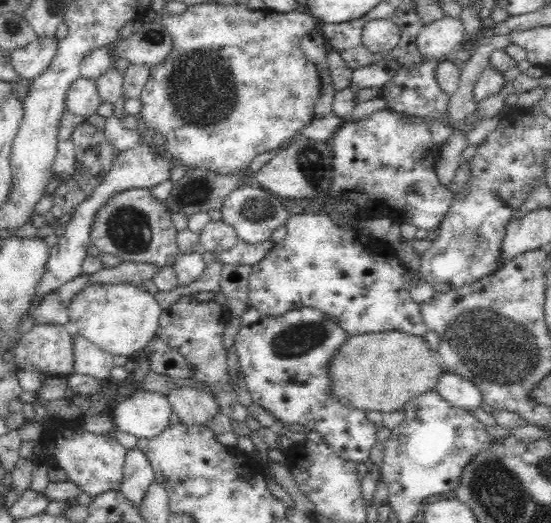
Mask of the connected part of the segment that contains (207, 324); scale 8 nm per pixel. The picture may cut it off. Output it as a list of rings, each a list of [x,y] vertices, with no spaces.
[[[181,297],[168,310],[163,310],[159,317],[156,335],[164,339],[173,350],[185,358],[191,366],[191,379],[200,387],[205,387],[216,399],[219,413],[225,414],[235,421],[245,422],[246,407],[237,400],[237,393],[233,389],[231,374],[227,370],[227,349],[223,344],[225,324],[220,322],[223,308],[215,302],[198,303],[190,297]]]

